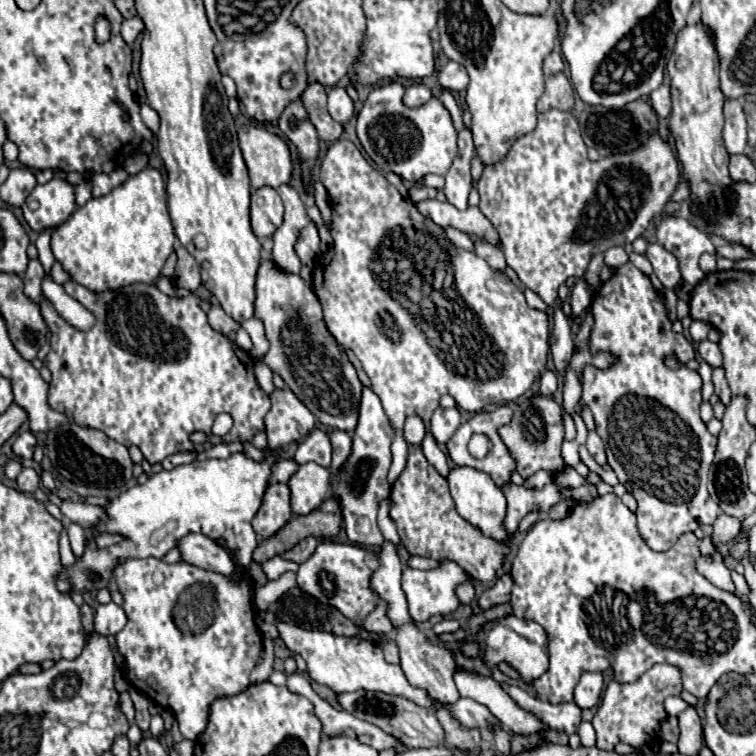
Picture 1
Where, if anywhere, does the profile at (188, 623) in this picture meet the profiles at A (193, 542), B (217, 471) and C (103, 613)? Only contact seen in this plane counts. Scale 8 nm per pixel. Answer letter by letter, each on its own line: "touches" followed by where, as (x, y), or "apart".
A: touches (211, 570)
B: touches (144, 557)
C: touches (126, 619)

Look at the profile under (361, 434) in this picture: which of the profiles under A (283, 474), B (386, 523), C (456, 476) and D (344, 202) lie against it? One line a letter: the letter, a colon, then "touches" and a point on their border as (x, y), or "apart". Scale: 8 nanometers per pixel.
A: apart
B: touches (376, 518)
C: apart
D: touches (394, 432)

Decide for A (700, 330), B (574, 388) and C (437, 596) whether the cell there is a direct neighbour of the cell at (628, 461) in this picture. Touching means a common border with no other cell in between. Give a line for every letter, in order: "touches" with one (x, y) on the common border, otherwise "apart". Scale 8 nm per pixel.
A: touches (691, 339)
B: touches (581, 390)
C: apart

